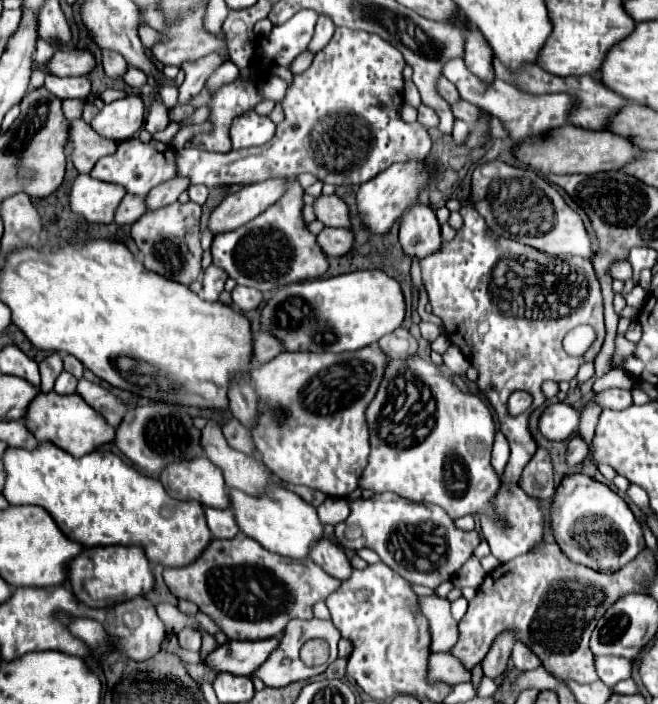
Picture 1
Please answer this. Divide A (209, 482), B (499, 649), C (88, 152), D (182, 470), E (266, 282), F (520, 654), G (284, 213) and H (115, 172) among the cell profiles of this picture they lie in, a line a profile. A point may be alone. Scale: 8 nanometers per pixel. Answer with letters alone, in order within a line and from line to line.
A D
B
C
E G
F
H

